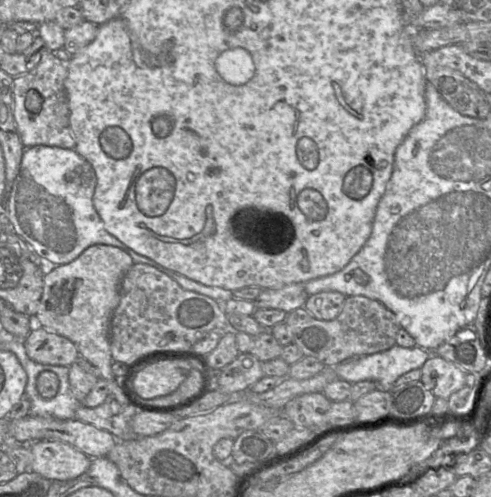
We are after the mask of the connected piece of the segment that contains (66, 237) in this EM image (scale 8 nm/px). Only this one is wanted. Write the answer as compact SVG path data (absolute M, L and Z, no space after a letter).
M47 145L25 148L7 201L13 232L29 243L41 258L56 266L68 264L87 248L103 244L127 252L135 264L147 264L165 273L165 267L136 253L106 230L93 203L96 184L92 165L75 149Z

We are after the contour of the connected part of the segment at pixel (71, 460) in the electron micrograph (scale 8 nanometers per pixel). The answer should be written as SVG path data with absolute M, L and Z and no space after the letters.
M35 441L30 450L33 454L31 471L51 481L66 481L86 473L92 458L81 450L62 441Z

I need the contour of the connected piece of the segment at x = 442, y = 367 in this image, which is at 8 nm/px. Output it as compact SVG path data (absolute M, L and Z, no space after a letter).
M431 354L421 372L420 381L436 398L448 399L466 384L466 372L436 354Z

